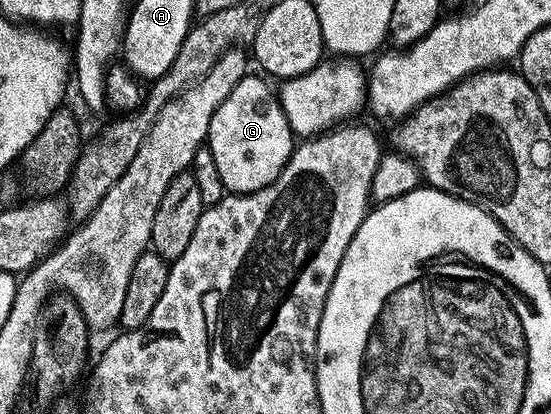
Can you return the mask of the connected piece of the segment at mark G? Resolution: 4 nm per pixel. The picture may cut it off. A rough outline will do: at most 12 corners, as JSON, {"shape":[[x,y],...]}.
{"shape":[[242,78],[208,145],[232,194],[286,167],[296,135],[275,87]]}

